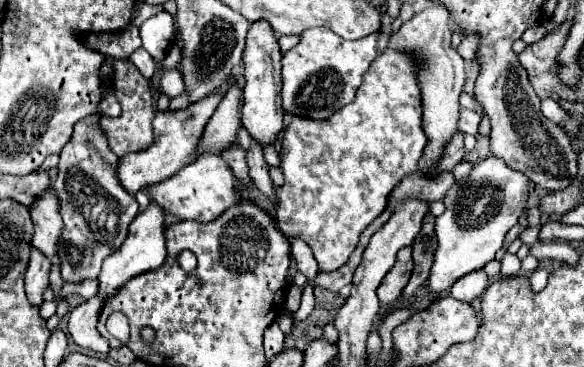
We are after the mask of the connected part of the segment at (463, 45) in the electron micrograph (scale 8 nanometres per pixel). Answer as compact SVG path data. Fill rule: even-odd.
M469 34L464 37L458 46L458 52L464 60L472 60L475 58L478 41L478 35Z

